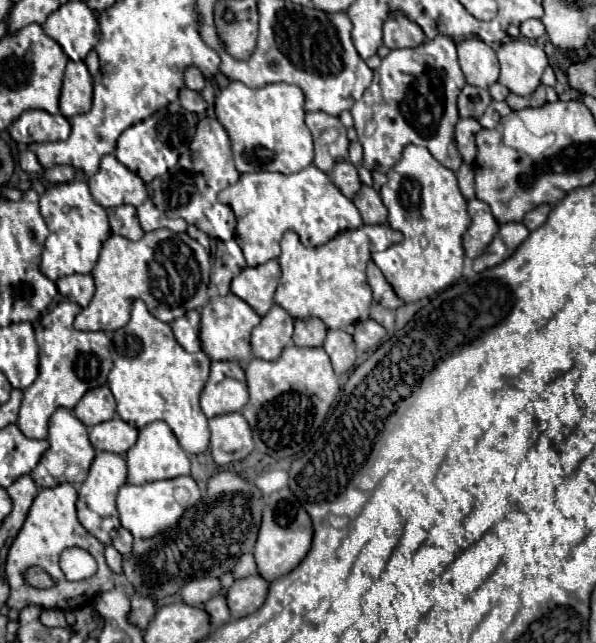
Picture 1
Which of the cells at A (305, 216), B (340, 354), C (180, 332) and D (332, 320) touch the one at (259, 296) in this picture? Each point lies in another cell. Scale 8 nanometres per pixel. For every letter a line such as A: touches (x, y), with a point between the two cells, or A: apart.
A: touches (262, 263)
B: apart
C: apart
D: touches (278, 280)

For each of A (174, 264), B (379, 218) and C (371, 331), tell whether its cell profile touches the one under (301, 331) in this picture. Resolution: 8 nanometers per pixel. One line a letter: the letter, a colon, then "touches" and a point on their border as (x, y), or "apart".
A: apart
B: apart
C: apart

